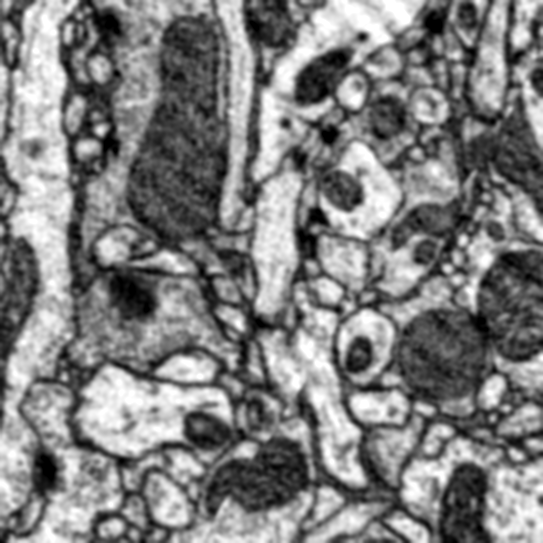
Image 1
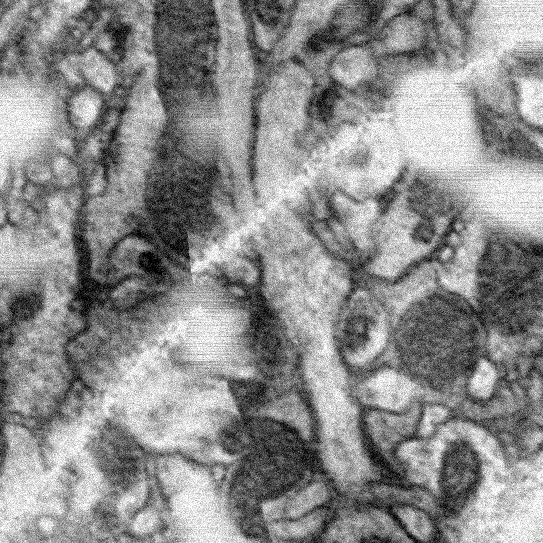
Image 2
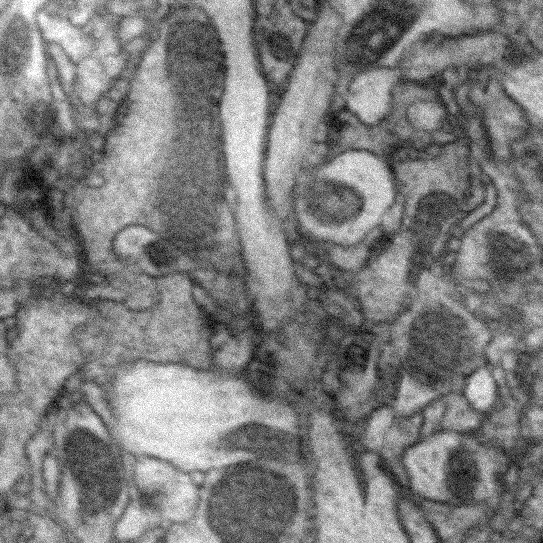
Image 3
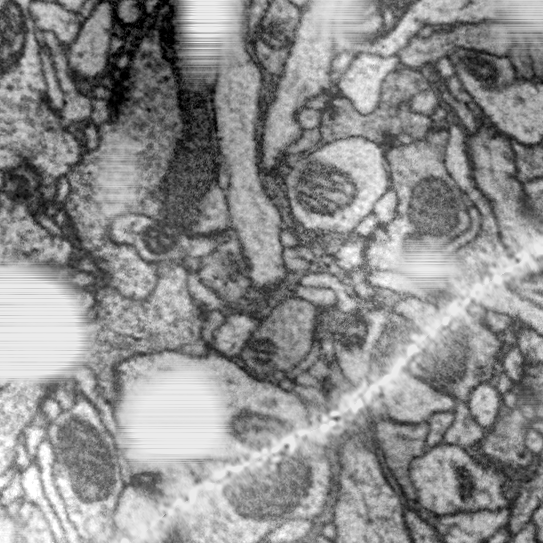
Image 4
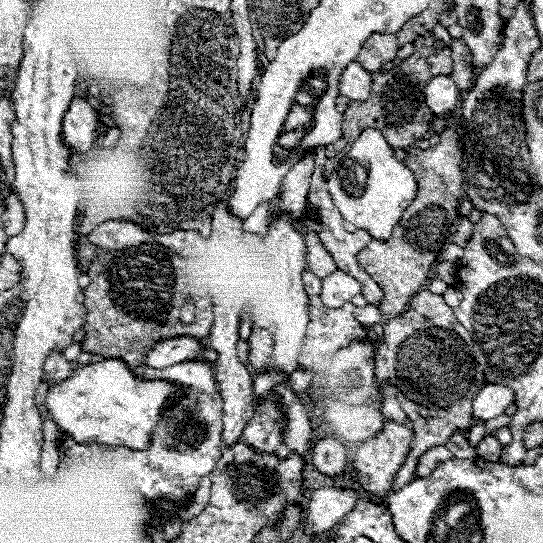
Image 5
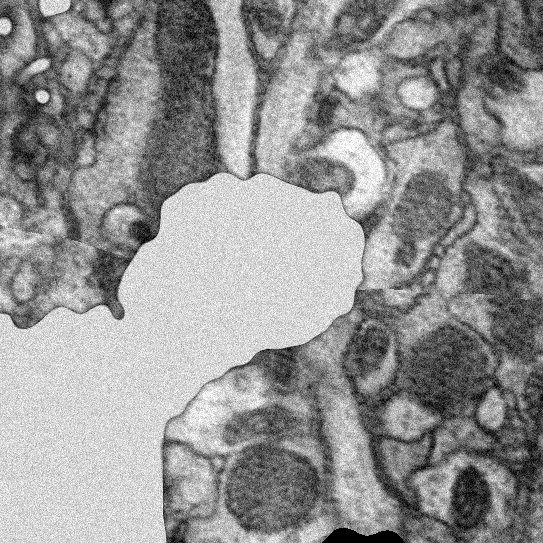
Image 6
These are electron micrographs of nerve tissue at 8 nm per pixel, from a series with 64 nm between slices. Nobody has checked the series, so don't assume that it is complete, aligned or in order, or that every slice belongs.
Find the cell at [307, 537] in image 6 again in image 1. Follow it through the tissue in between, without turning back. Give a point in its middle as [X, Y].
[328, 502]

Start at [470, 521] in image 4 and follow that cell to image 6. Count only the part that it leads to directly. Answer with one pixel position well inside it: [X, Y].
[440, 533]

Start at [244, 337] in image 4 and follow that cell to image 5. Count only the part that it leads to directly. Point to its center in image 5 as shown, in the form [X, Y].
[185, 349]

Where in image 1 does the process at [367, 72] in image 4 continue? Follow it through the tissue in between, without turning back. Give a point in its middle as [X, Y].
[352, 94]

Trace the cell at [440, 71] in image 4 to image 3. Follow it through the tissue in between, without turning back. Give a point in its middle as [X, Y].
[455, 77]

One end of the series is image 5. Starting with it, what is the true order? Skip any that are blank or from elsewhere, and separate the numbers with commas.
5, 1, 2, 6, 3, 4

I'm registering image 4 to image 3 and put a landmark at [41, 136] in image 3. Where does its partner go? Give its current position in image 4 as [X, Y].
[35, 124]

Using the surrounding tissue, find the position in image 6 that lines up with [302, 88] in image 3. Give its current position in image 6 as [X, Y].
[292, 67]

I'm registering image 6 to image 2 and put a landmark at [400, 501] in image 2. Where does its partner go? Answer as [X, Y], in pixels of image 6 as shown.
[411, 531]

